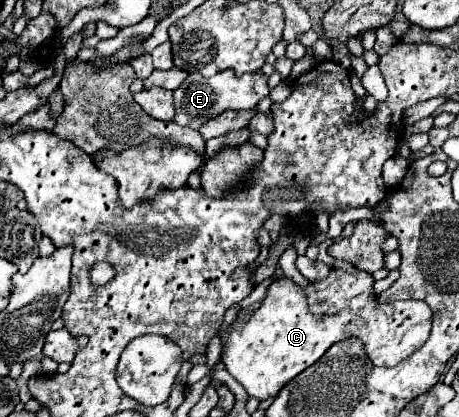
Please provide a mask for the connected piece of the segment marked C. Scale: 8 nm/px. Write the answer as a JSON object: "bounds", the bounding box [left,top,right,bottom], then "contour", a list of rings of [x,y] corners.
{"bounds":[220,269,432,401],"contour":[[[332,269],[322,283],[311,282],[306,287],[286,277],[276,279],[248,321],[236,321],[220,333],[224,343],[222,363],[226,371],[250,397],[264,401],[276,397],[290,379],[314,365],[332,343],[350,335],[358,335],[364,341],[374,365],[394,367],[404,361],[428,341],[432,311],[422,301],[376,303],[372,283],[374,277],[366,271],[348,275],[342,269]]]}

